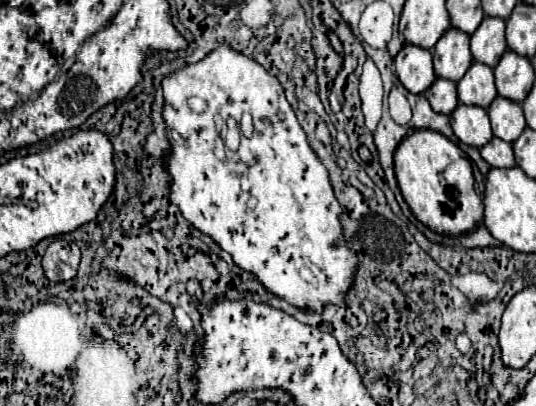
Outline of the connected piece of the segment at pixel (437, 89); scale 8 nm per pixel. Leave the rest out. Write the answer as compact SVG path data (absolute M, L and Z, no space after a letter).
M435 78L435 82L425 92L425 96L427 96L431 108L439 114L451 114L459 104L457 84L453 80L445 80L445 78Z

